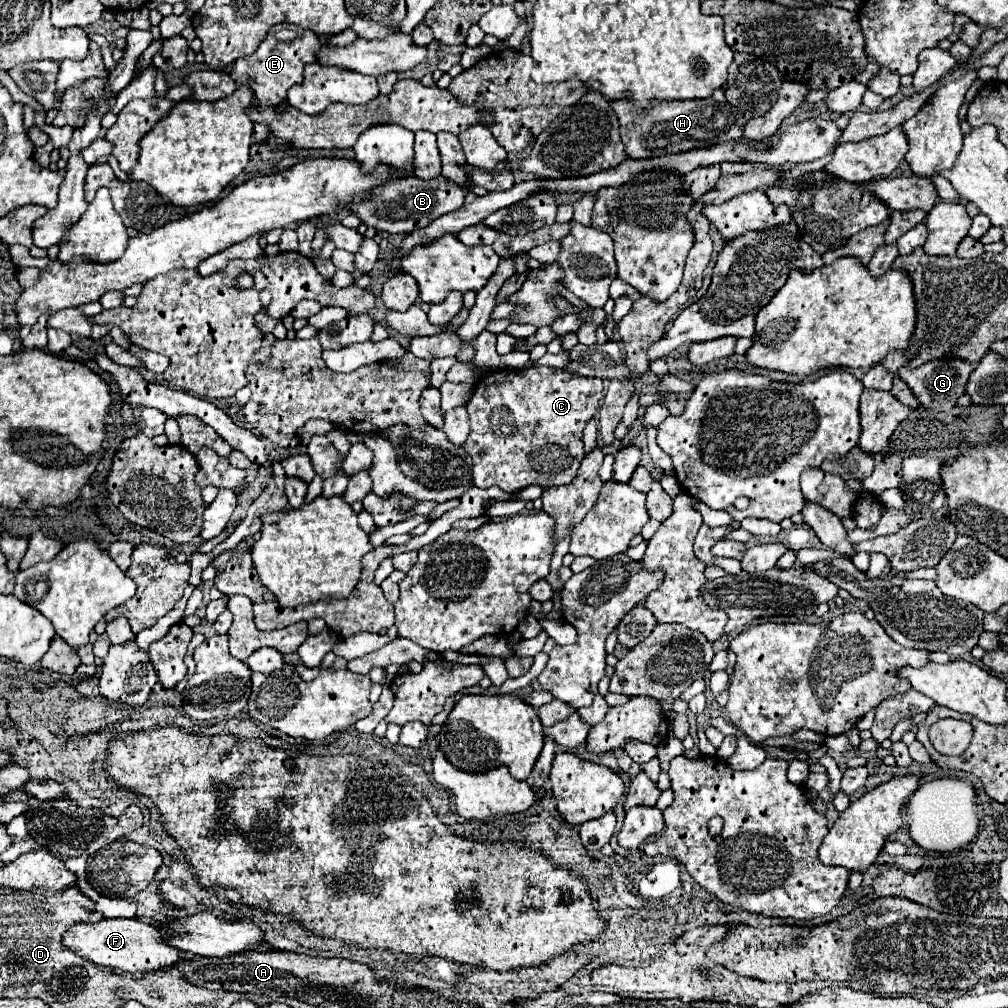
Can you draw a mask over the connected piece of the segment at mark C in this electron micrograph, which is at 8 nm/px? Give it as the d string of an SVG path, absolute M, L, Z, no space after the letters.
M534 366L528 370L502 368L484 374L476 384L470 402L466 404L470 414L470 436L462 446L474 462L474 486L498 486L506 492L518 492L532 484L542 488L570 484L578 474L580 462L584 458L582 430L586 422L594 418L602 398L604 386L600 378L574 376L550 366Z

